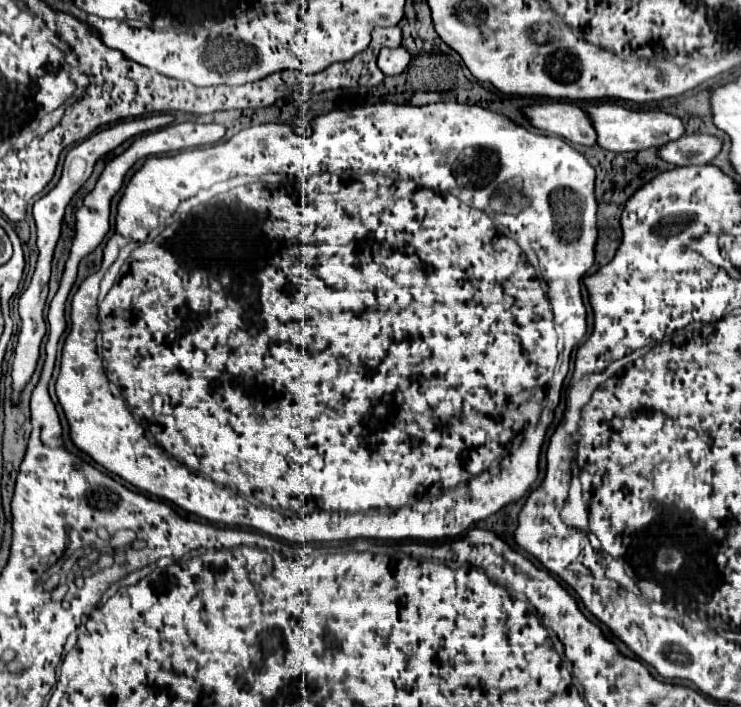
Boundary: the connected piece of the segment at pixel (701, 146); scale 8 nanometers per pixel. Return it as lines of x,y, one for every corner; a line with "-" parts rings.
684,135
660,149
660,157
672,165
706,165
720,151
724,141
714,135

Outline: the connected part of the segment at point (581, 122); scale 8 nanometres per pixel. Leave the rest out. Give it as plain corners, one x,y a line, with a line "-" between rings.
552,101
524,107
524,113
542,131
560,135
570,143
596,145
596,129
592,127
592,119
588,119
588,113
578,105

